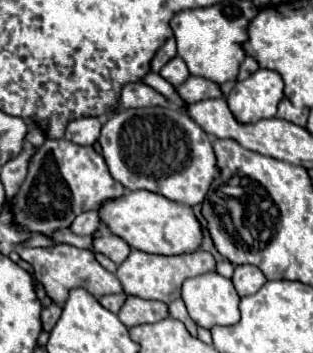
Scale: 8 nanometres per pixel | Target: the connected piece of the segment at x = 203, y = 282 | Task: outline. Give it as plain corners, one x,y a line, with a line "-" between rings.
219,273
187,279
183,283
181,299
189,317
203,329
213,329
215,325
235,325
241,319
239,295
233,289
233,283

